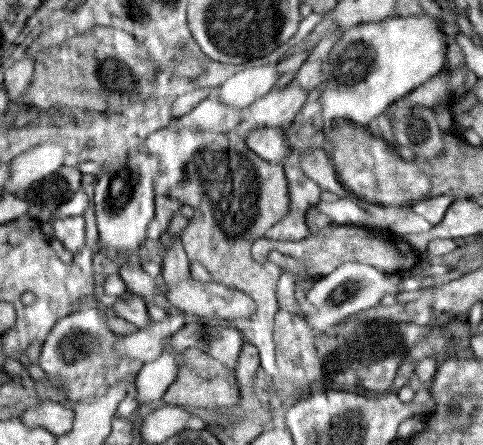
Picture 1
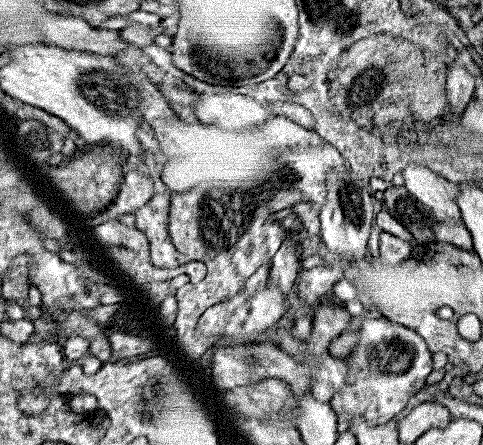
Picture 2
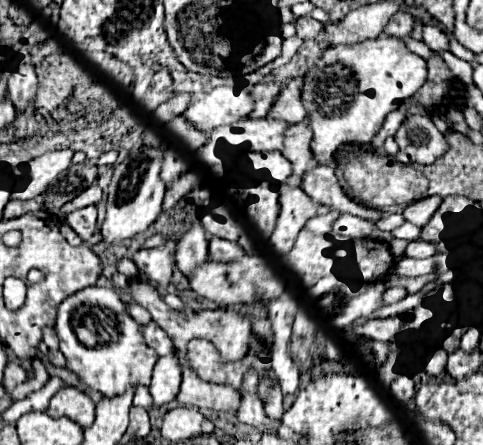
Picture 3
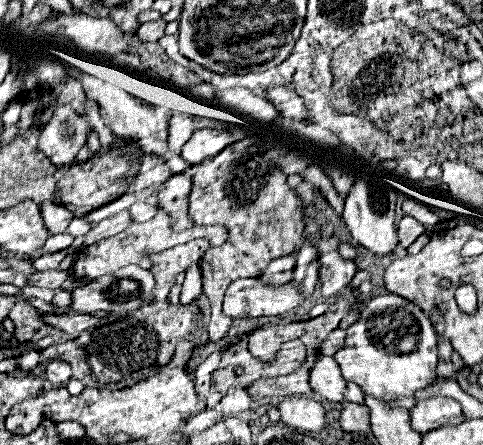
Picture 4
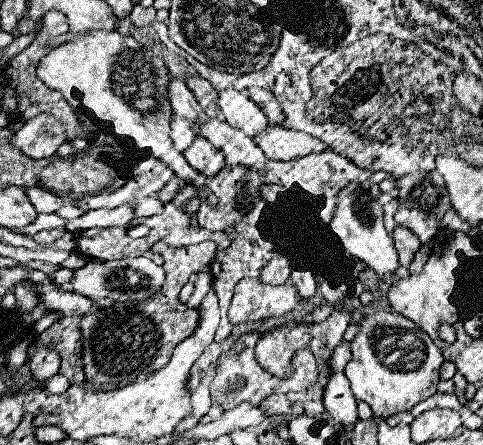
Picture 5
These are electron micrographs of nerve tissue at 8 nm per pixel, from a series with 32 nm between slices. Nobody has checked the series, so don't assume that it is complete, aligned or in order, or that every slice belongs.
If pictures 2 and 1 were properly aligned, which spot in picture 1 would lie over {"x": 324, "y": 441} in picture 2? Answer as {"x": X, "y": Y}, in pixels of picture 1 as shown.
{"x": 147, "y": 395}

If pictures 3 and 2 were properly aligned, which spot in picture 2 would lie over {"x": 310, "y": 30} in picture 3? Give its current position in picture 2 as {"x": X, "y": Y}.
{"x": 134, "y": 38}

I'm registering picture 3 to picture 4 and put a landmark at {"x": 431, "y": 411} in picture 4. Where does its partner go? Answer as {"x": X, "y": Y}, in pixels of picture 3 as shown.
{"x": 77, "y": 405}

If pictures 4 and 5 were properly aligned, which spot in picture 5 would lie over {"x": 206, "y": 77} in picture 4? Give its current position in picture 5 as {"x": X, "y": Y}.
{"x": 198, "y": 68}

